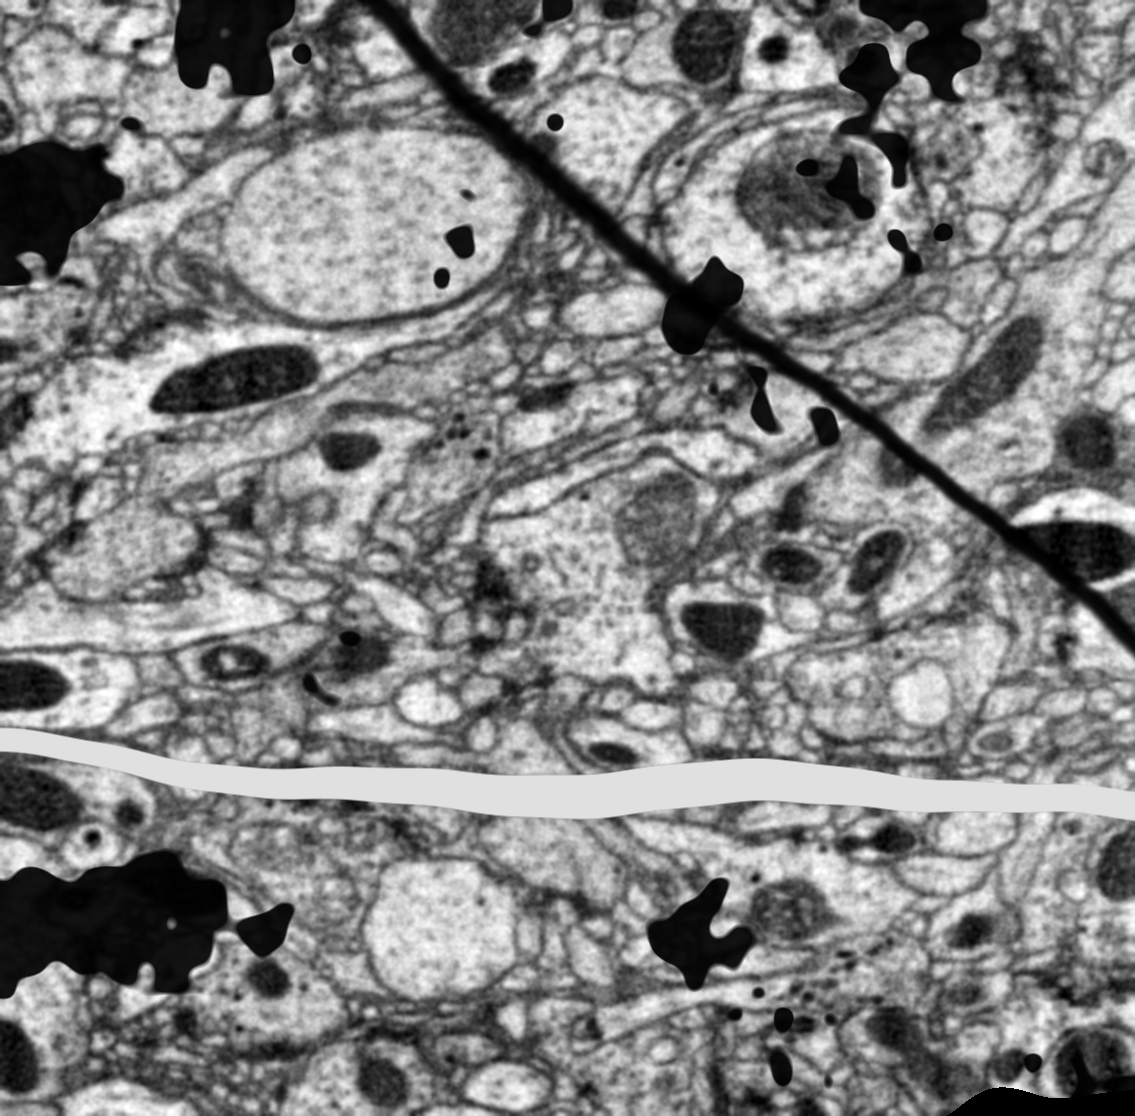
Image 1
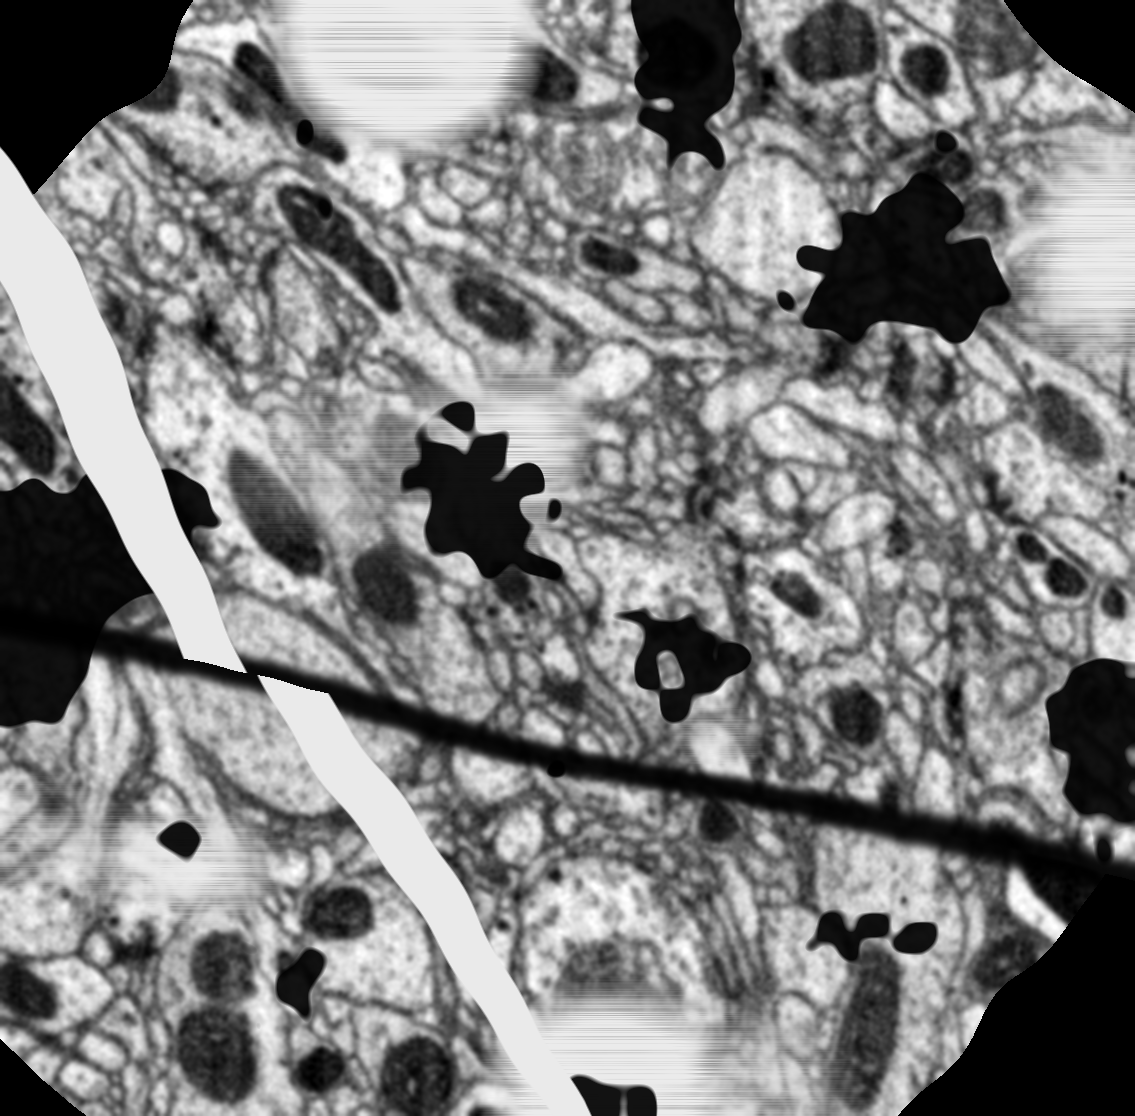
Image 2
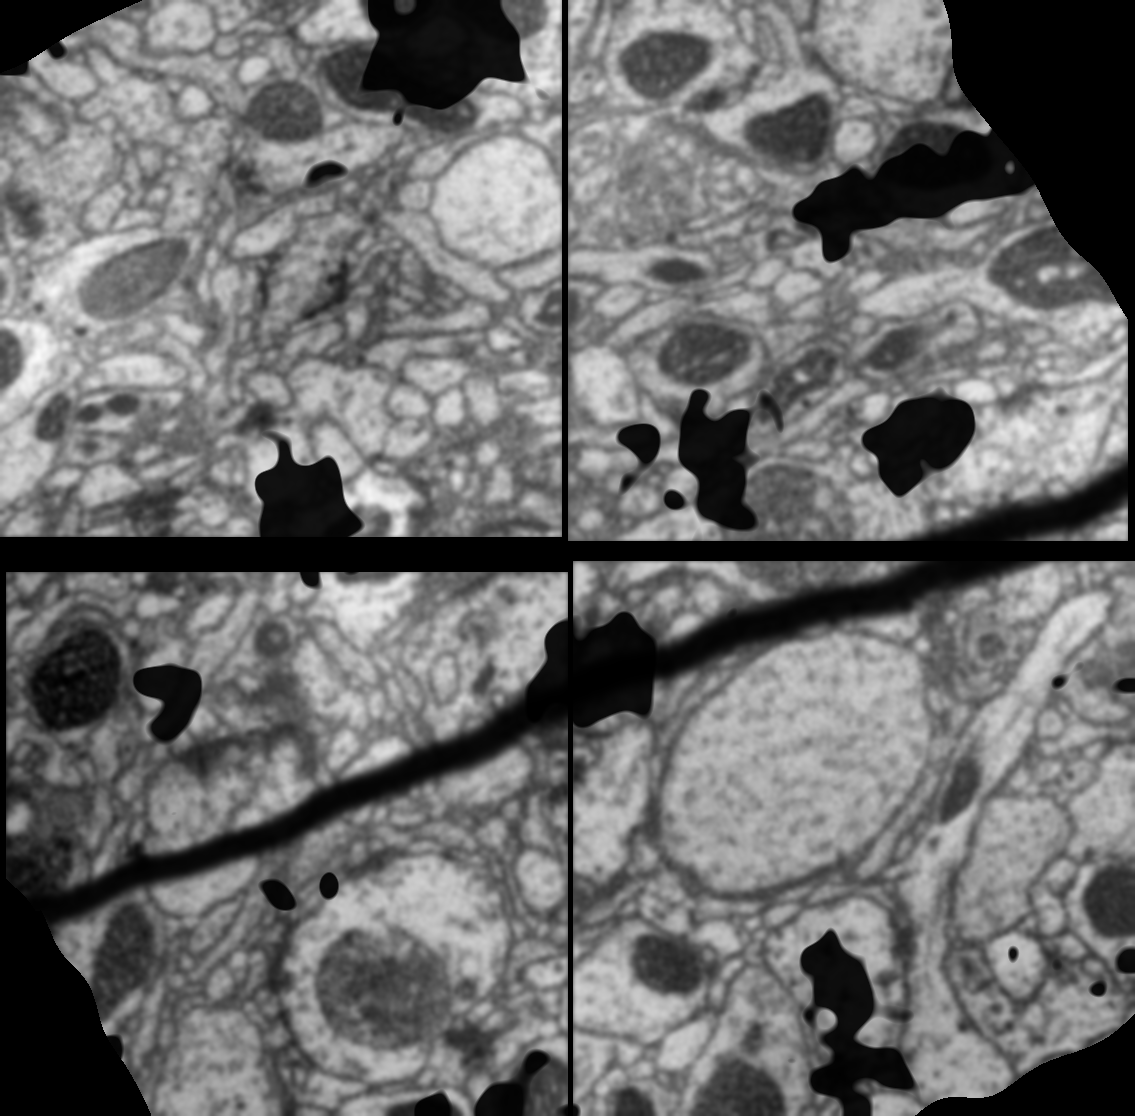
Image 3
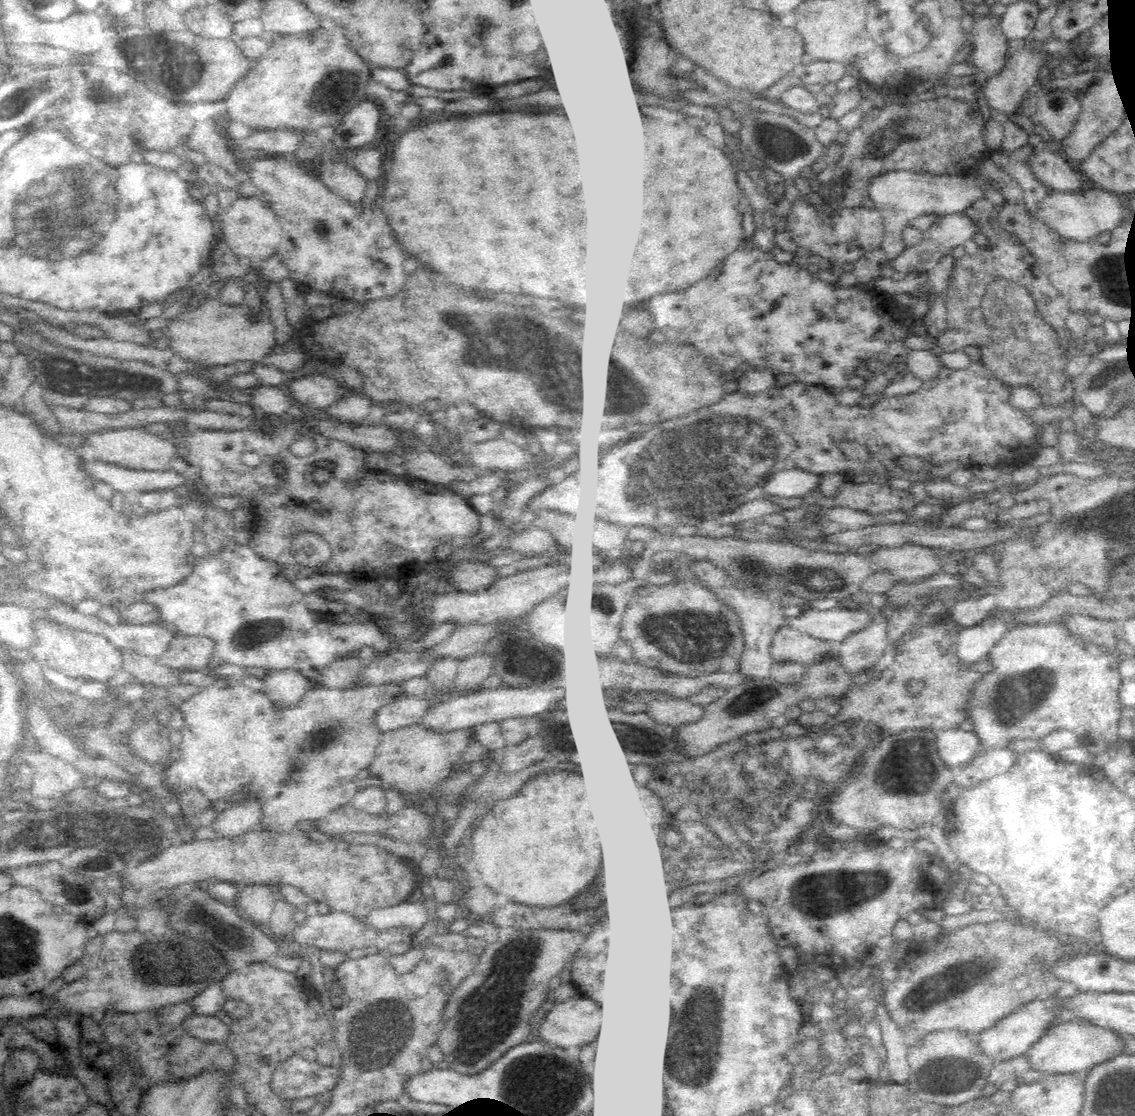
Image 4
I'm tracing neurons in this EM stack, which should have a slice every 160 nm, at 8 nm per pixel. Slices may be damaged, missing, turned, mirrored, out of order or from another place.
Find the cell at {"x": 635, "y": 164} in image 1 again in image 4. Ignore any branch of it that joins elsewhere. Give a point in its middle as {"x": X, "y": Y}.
{"x": 307, "y": 81}

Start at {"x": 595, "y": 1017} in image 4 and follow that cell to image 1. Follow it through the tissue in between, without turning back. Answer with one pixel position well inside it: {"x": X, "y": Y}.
{"x": 510, "y": 1087}

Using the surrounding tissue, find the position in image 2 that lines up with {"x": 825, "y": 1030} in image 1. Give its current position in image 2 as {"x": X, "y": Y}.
{"x": 1125, "y": 377}

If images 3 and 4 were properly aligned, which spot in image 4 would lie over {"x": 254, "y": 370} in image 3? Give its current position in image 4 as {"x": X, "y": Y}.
{"x": 251, "y": 823}

